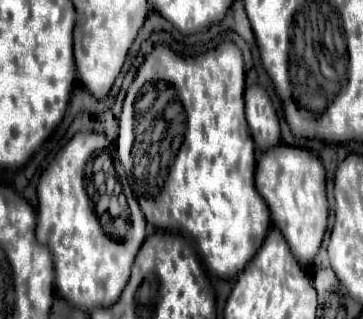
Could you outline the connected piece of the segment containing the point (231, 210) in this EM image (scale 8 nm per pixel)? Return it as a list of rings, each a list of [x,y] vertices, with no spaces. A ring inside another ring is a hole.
[[[226,42],[194,58],[184,58],[170,46],[158,44],[144,58],[130,90],[132,104],[126,104],[120,114],[116,152],[146,220],[156,228],[188,232],[196,238],[200,258],[214,276],[236,276],[256,254],[270,228],[268,206],[254,184],[256,150],[244,120],[244,60],[240,48]],[[140,110],[144,110],[144,116],[138,120]]]

